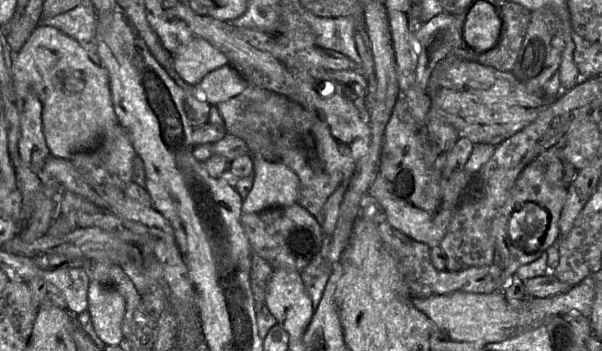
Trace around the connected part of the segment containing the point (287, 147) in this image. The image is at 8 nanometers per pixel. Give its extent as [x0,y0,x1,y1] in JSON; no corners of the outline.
[214,84,338,227]

